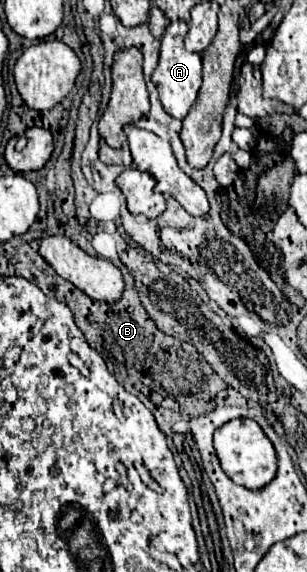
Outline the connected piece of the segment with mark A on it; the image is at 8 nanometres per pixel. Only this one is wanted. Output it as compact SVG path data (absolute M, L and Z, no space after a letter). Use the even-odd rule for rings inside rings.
M177 20L171 22L161 38L161 54L159 64L153 70L153 82L159 90L159 100L165 108L165 112L177 120L183 120L191 108L191 104L197 98L199 86L201 86L201 56L195 52L187 52L183 46L183 38L187 34L187 24Z

